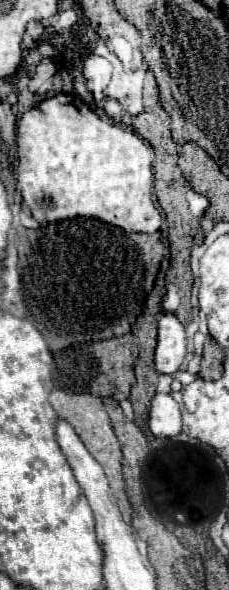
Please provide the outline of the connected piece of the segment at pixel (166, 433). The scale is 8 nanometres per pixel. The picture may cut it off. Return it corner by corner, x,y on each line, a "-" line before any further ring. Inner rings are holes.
171,395
153,397
149,429
155,437
175,437
181,433
181,407

